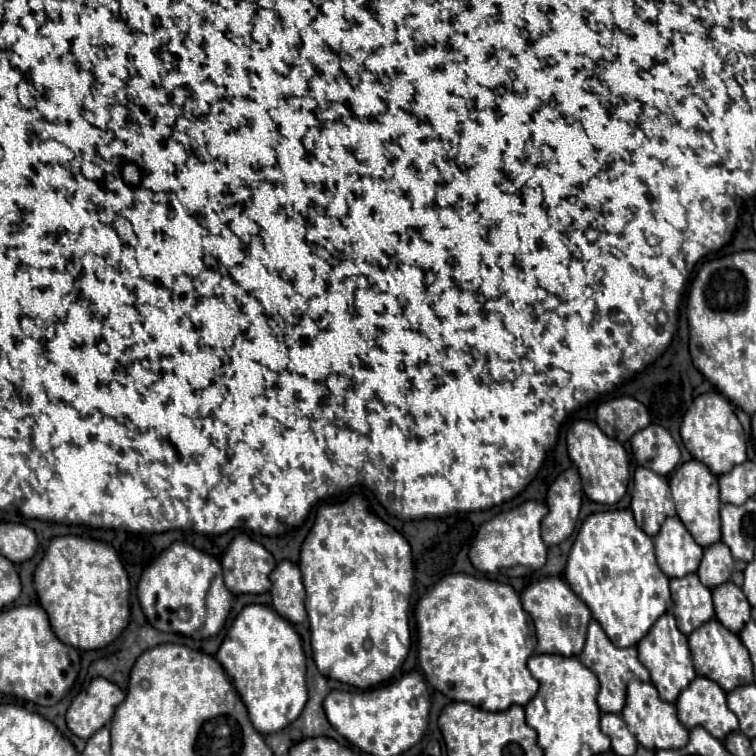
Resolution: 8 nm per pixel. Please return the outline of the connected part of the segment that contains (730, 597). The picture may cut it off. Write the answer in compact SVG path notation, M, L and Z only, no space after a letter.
M733 581L713 589L713 605L717 621L721 621L721 625L725 625L731 633L739 633L749 621L751 605Z

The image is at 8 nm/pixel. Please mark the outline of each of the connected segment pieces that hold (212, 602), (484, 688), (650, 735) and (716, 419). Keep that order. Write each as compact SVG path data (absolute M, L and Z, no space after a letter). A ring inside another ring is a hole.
M181 541L165 549L159 559L145 569L137 585L137 595L147 621L155 629L195 639L215 637L223 629L233 603L233 595L229 593L229 589L225 589L221 577L221 563L215 557L197 551L189 543ZM181 607L187 607L191 613L187 621L181 621L175 615Z
M465 573L446 575L439 580L439 583L429 588L423 599L417 603L417 607L415 607L415 619L417 619L417 639L419 639L419 665L421 665L421 671L423 671L425 679L427 679L427 683L433 689L441 691L443 695L447 695L449 699L471 703L473 707L479 707L483 711L505 711L511 705L525 707L529 703L529 699L537 693L539 683L531 677L531 673L527 669L527 659L535 653L537 637L533 635L533 629L531 629L531 623L529 623L529 615L525 613L525 609L521 609L520 595L519 593L515 593L515 589L511 585L503 585L503 583L489 581L489 579L477 579L477 577L465 575Z
M631 681L627 685L627 703L625 703L621 717L625 717L625 723L629 725L629 731L637 737L637 741L651 751L679 749L679 747L685 747L689 741L689 731L679 723L675 705L661 701L655 685L651 685L651 683Z
M717 391L699 395L691 403L691 407L685 413L683 423L681 423L681 439L683 439L683 445L687 447L687 451L697 461L707 465L713 475L729 473L729 469L733 469L733 465L741 465L747 459L747 441L745 441L743 427L737 421L731 403L725 397L721 397L721 393L717 393Z

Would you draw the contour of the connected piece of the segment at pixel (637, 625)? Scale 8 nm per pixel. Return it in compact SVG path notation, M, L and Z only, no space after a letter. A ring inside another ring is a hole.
M629 509L623 511L603 511L589 515L571 547L567 567L565 567L565 581L571 589L585 601L593 619L603 627L607 637L617 647L633 647L637 645L653 627L653 623L671 609L671 593L669 593L669 577L659 569L653 551L653 539L637 527L633 513Z

